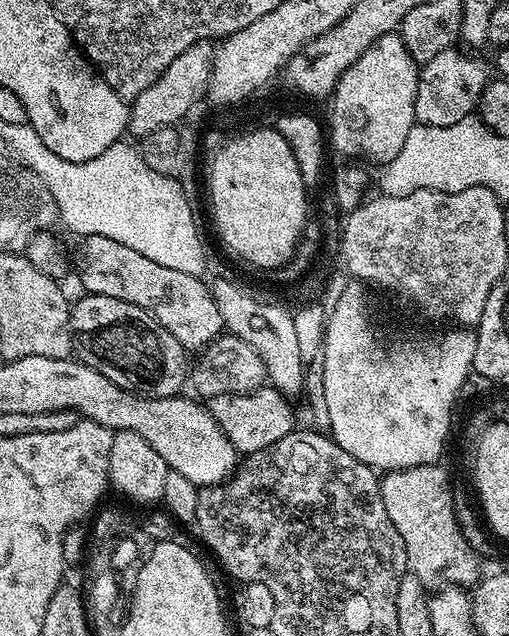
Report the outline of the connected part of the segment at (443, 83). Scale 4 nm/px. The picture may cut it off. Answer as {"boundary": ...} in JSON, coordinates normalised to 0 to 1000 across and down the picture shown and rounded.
{"boundary":[[[890,72],[868,79],[868,85],[845,91],[823,108],[819,153],[813,162],[815,193],[837,198],[892,198],[892,192],[908,192],[916,184],[937,175],[947,142],[955,142],[963,115],[963,101],[941,94],[941,86],[902,82],[902,74]]]}

